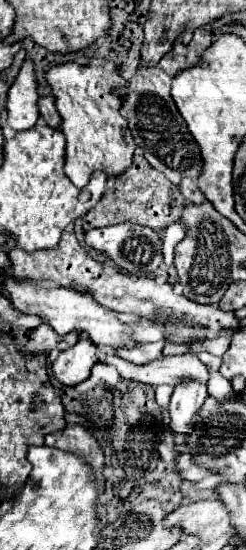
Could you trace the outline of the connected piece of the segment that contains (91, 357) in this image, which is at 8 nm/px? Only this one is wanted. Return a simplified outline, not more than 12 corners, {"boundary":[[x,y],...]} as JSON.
{"boundary":[[86,335],[52,363],[56,379],[78,385],[98,363]]}

